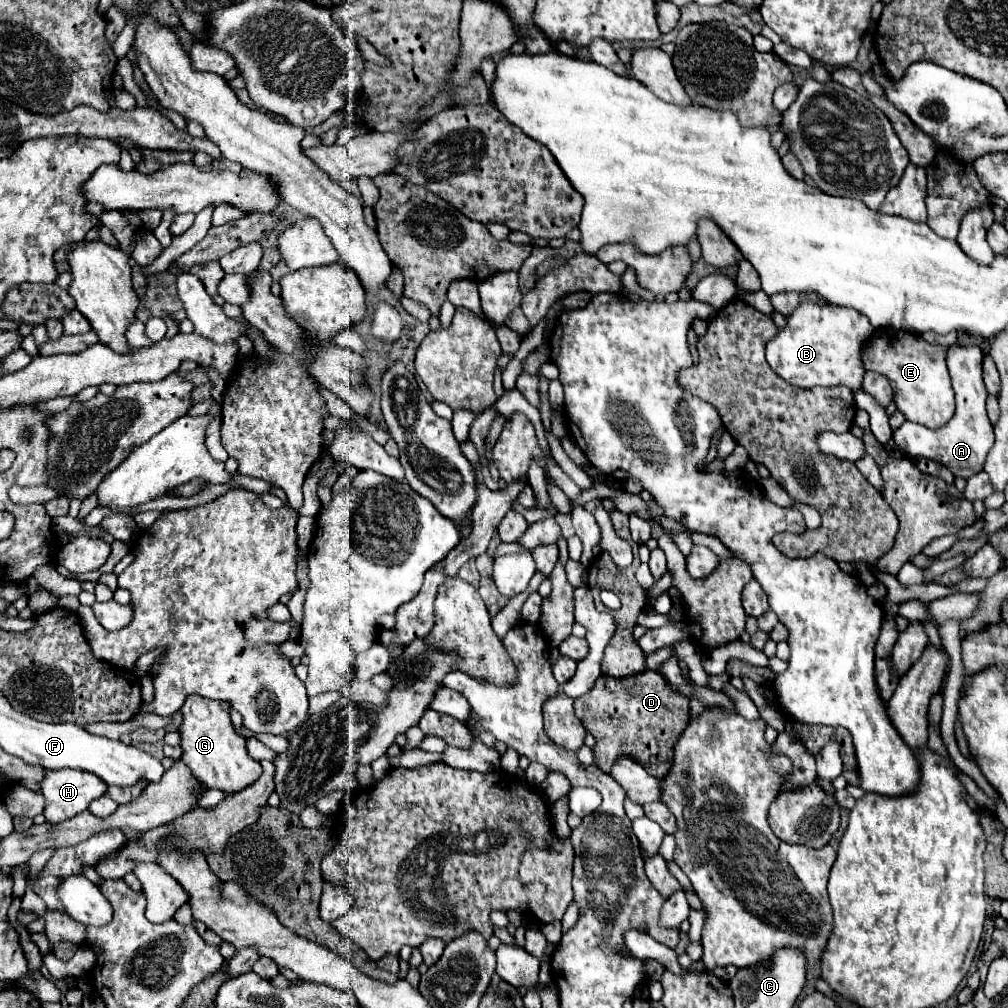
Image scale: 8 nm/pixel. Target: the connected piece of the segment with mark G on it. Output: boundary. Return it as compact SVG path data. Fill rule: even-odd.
M191 697L183 705L183 725L181 725L181 761L193 771L193 775L207 789L221 789L225 795L237 793L249 785L253 785L263 769L259 761L255 761L247 747L245 739L233 731L231 725L231 705L223 701L211 701L203 697Z

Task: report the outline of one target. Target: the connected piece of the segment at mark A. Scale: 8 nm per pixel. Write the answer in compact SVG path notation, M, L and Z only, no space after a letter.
M957 345L949 347L947 367L955 391L955 415L943 427L937 427L933 431L923 425L905 421L893 433L893 439L909 459L917 459L917 457L933 459L945 465L955 477L963 477L963 479L969 479L971 475L983 469L987 451L993 447L993 427L985 411L987 391L981 379L981 363L983 363L983 353L979 347L957 347Z

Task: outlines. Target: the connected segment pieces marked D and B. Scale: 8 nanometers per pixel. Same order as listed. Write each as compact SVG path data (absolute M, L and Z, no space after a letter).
M643 671L623 679L601 675L589 693L575 699L575 715L597 741L595 763L599 769L607 771L619 755L627 755L647 767L649 775L663 779L671 765L675 739L689 723L689 699L673 691L657 671Z
M801 303L801 307L787 317L787 327L781 329L775 339L771 339L767 343L767 361L771 365L771 369L783 377L785 381L789 381L791 385L797 387L835 387L835 385L845 385L851 391L859 391L861 389L861 381L865 375L865 367L861 361L861 349L865 339L873 333L875 329L871 327L869 319L849 307L839 307L839 305L825 305L819 307L815 303Z

